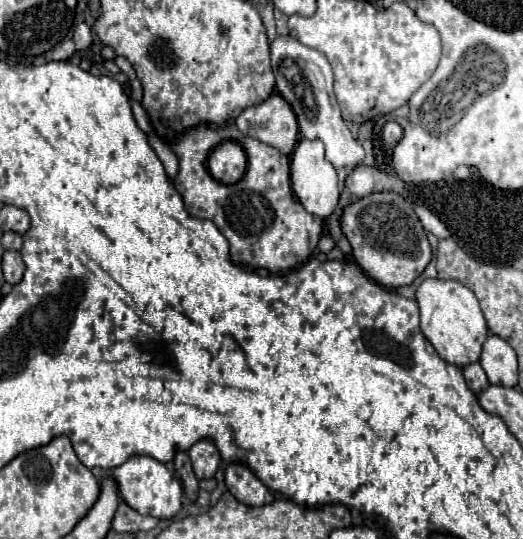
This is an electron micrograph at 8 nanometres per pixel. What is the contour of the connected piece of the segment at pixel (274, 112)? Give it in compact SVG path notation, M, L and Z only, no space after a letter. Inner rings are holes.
M278 93L264 103L242 111L236 119L236 127L244 131L244 135L252 135L270 147L284 151L284 155L290 155L298 143L296 115Z

